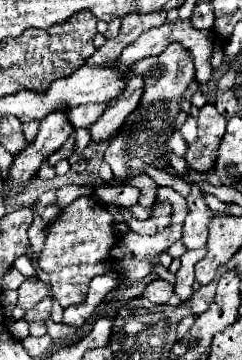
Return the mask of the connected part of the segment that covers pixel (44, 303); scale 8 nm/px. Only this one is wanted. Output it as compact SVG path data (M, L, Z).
M45 297L45 299L41 299L33 309L29 309L29 311L25 311L25 321L27 323L31 323L31 321L47 321L51 317L51 299L49 297Z

